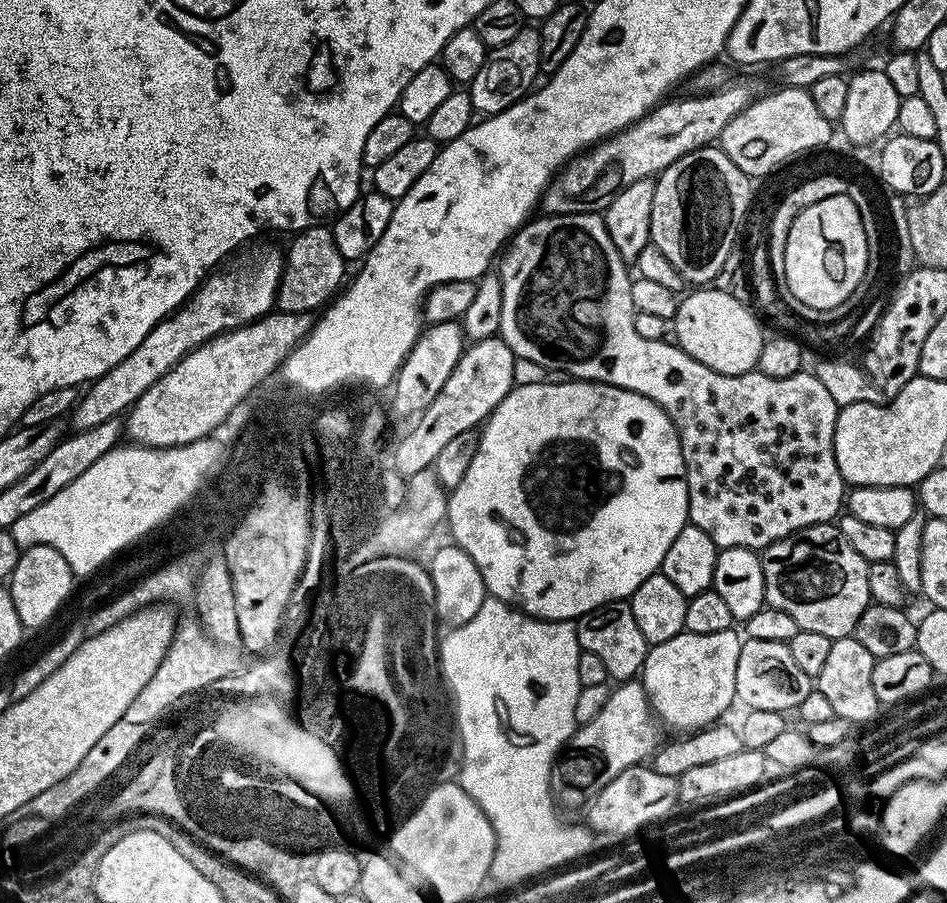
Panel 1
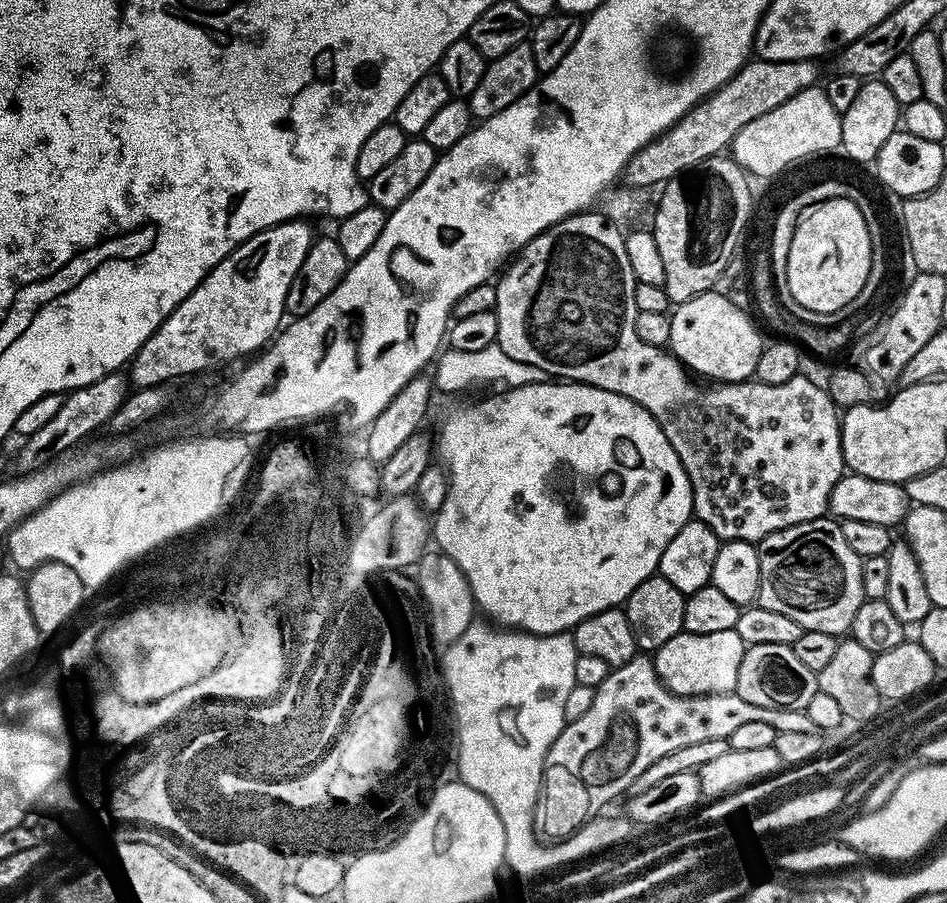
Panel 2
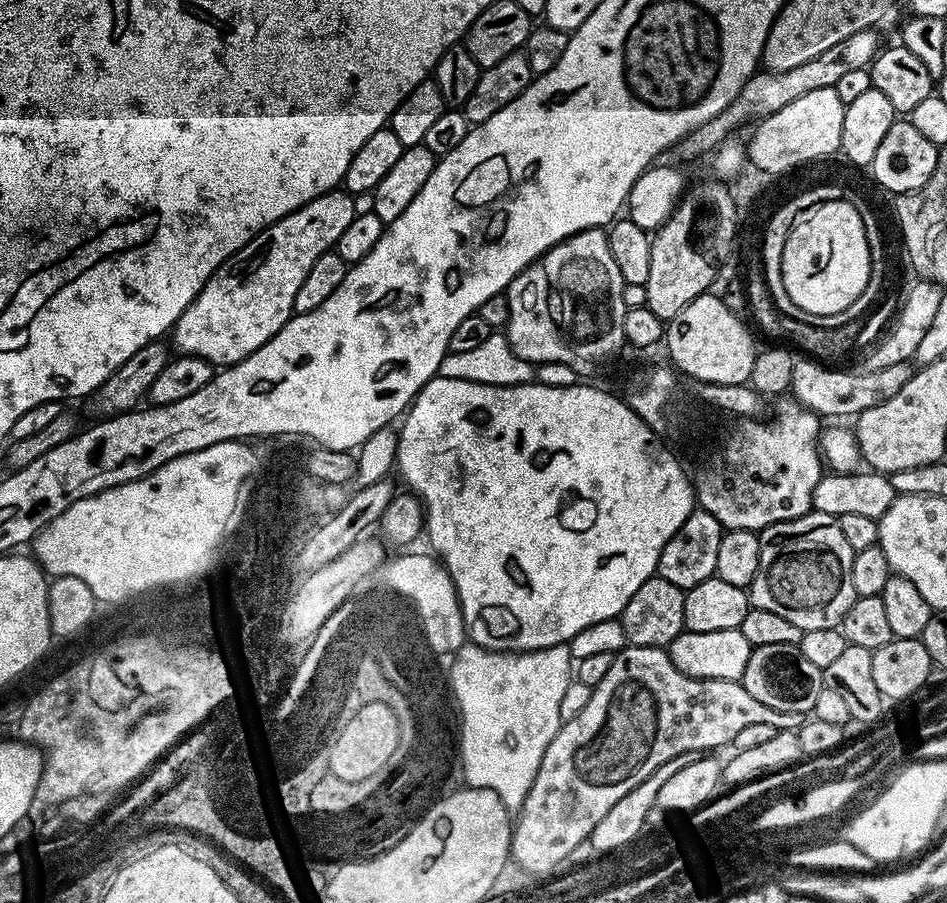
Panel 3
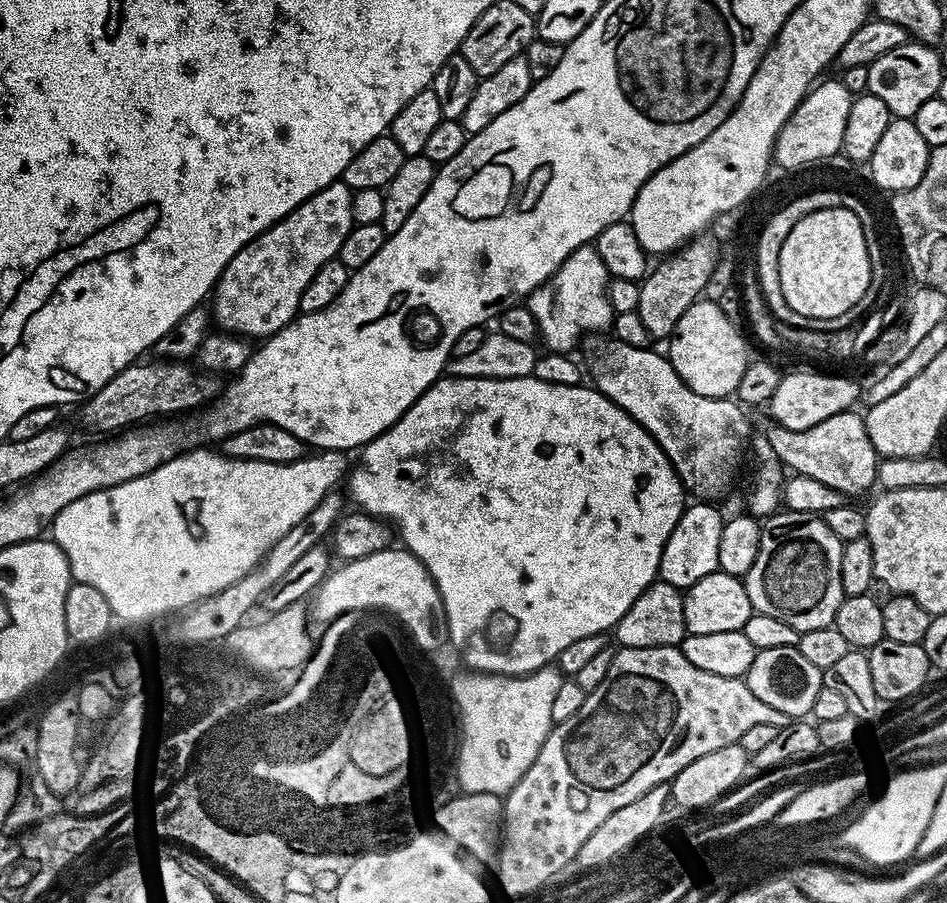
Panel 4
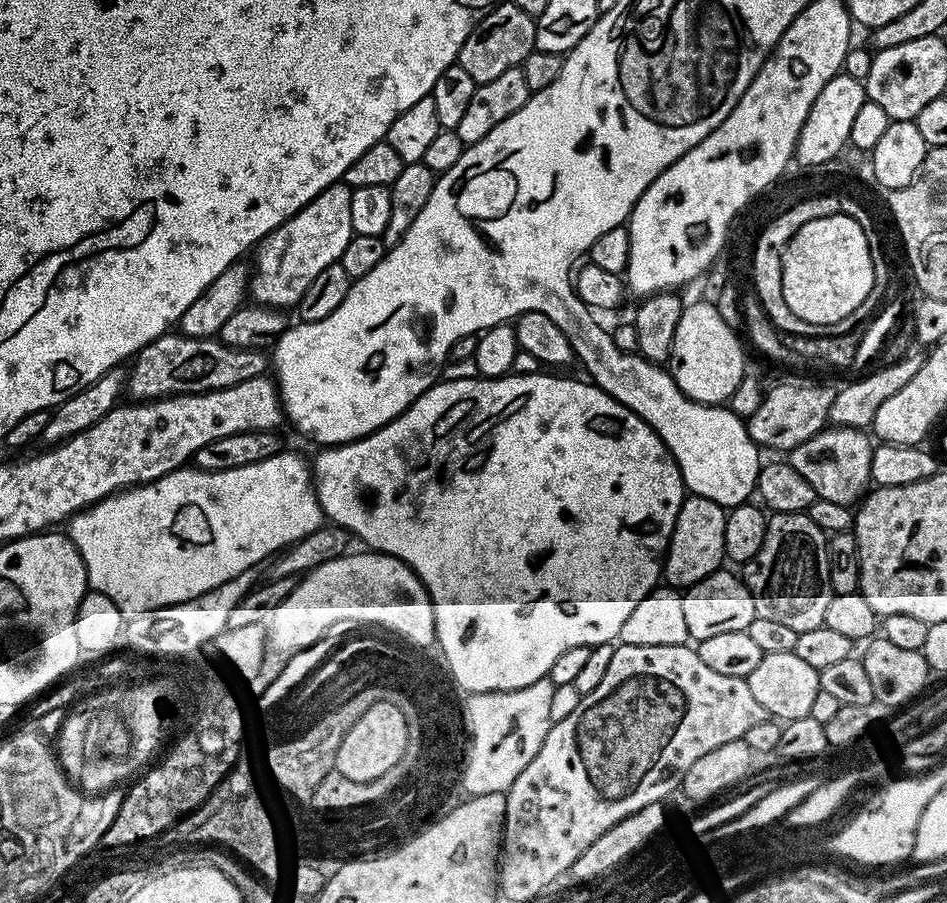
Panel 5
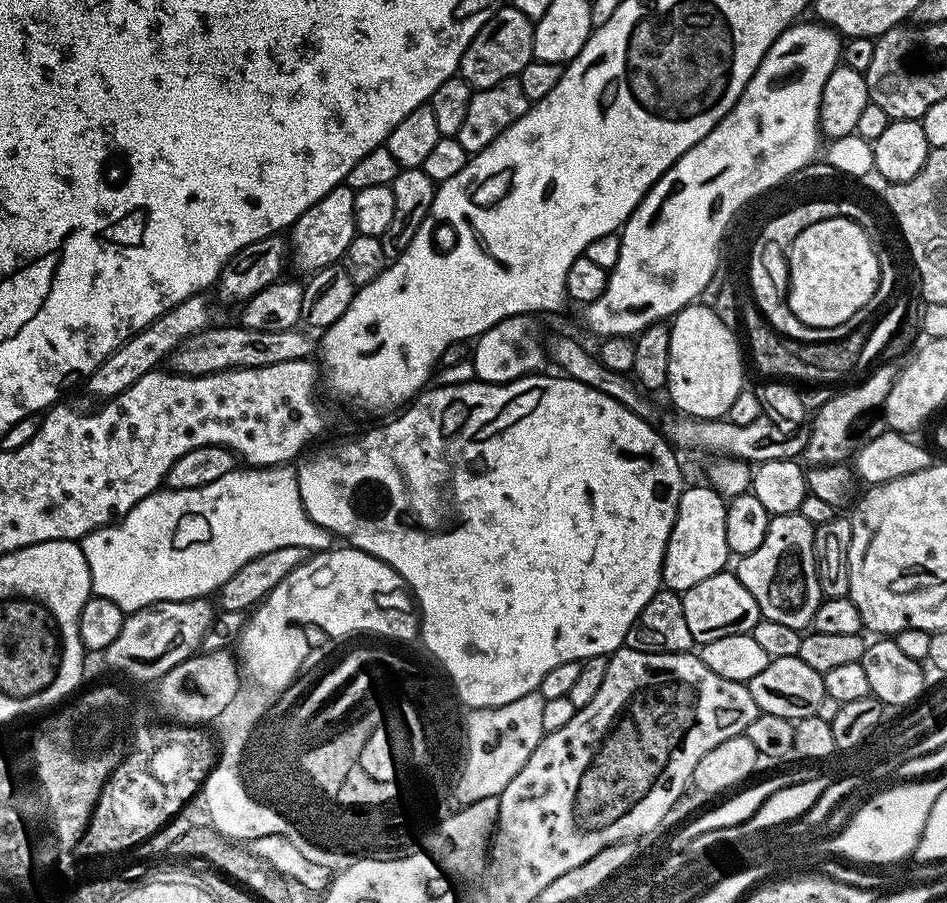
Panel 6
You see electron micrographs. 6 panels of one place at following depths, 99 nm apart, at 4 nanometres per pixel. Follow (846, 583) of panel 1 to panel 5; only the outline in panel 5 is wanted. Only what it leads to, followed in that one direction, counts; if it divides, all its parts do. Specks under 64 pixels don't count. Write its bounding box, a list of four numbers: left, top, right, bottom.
[742,512,834,634]

